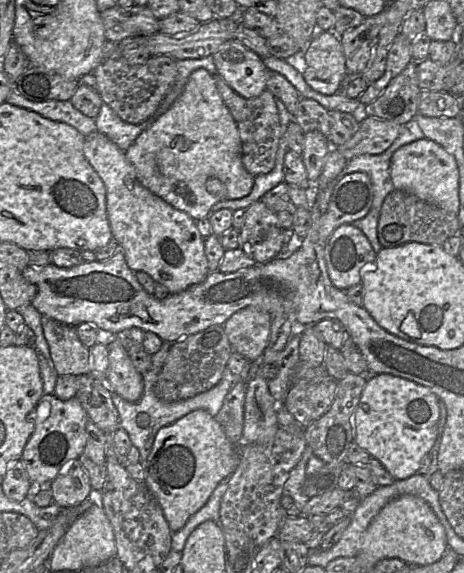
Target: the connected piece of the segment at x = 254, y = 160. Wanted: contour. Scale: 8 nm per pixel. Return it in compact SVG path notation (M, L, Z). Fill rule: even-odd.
M218 74L215 79L218 91L237 124L245 169L254 177L268 174L275 167L281 138L280 117L275 96L265 90L256 98L246 99L238 95Z

